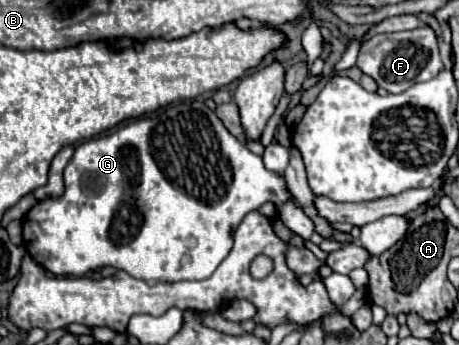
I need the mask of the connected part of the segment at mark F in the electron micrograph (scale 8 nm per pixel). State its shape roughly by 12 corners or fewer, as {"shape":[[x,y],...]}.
{"shape":[[431,26],[377,34],[357,66],[387,92],[443,68]]}

